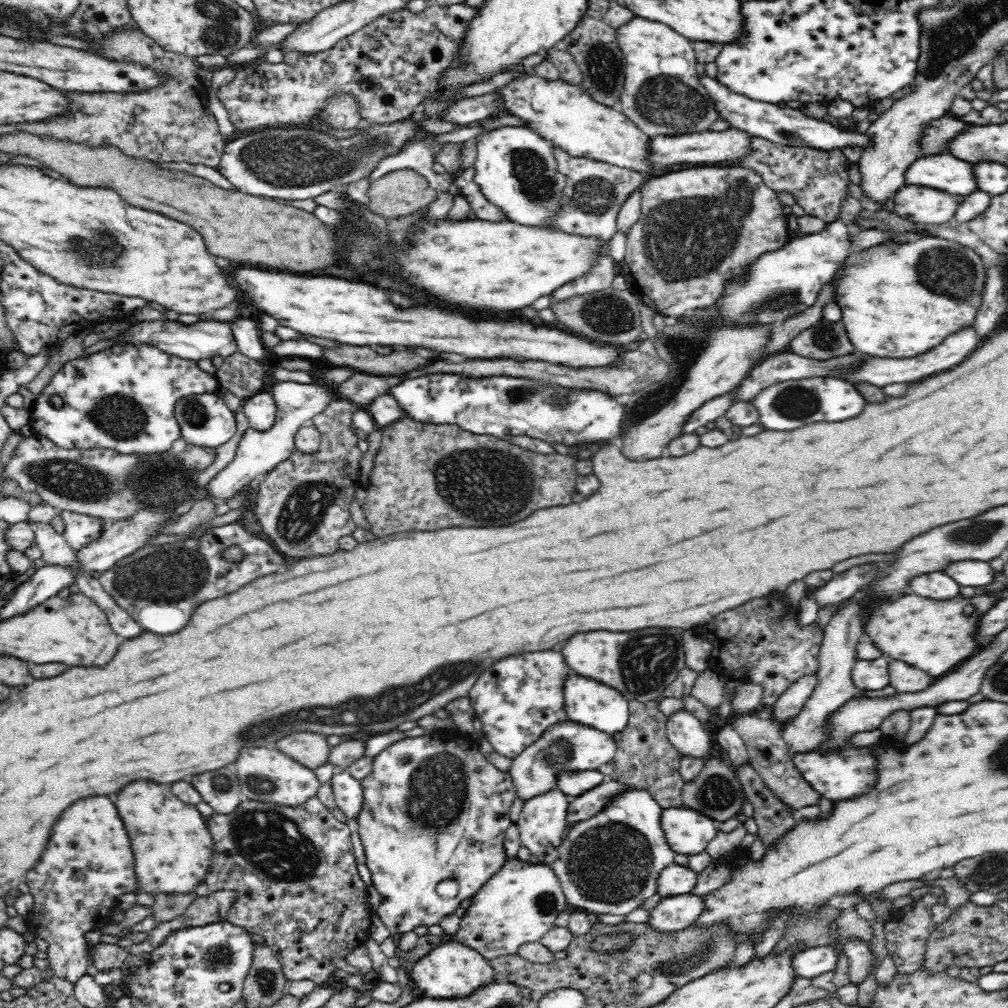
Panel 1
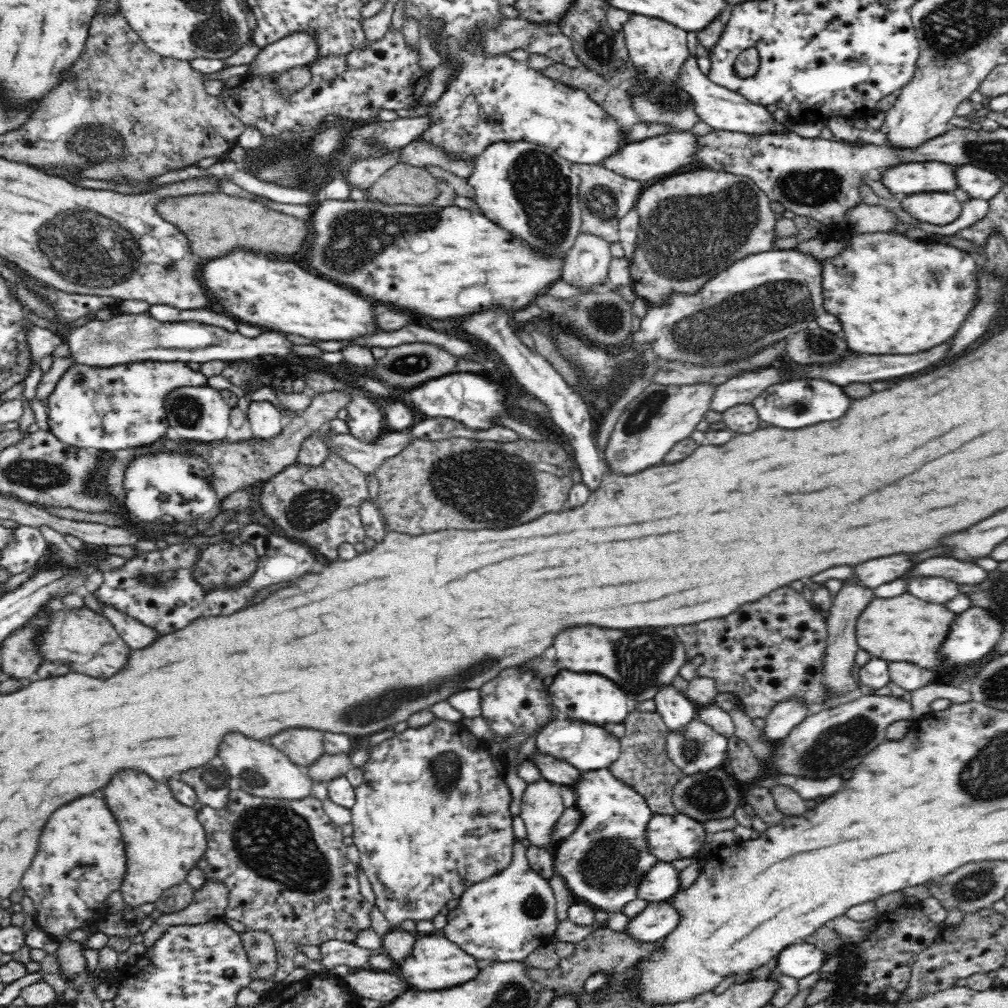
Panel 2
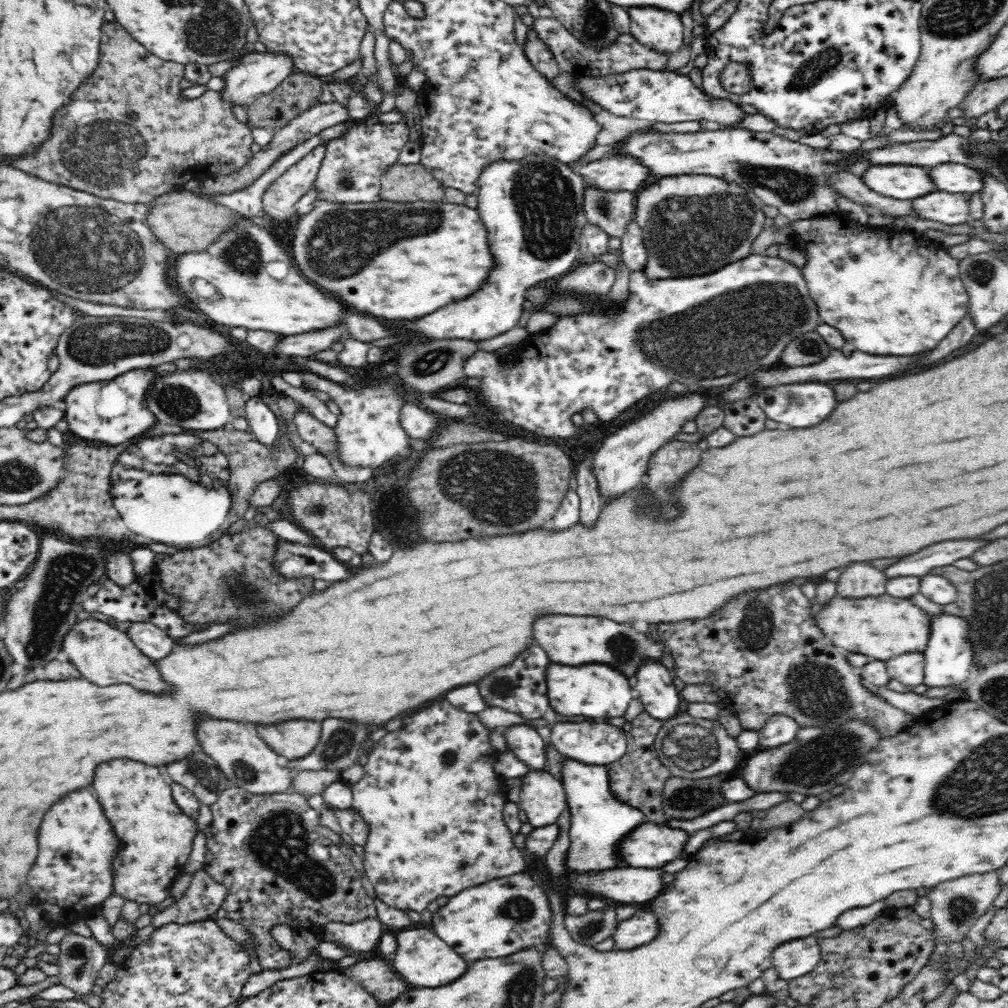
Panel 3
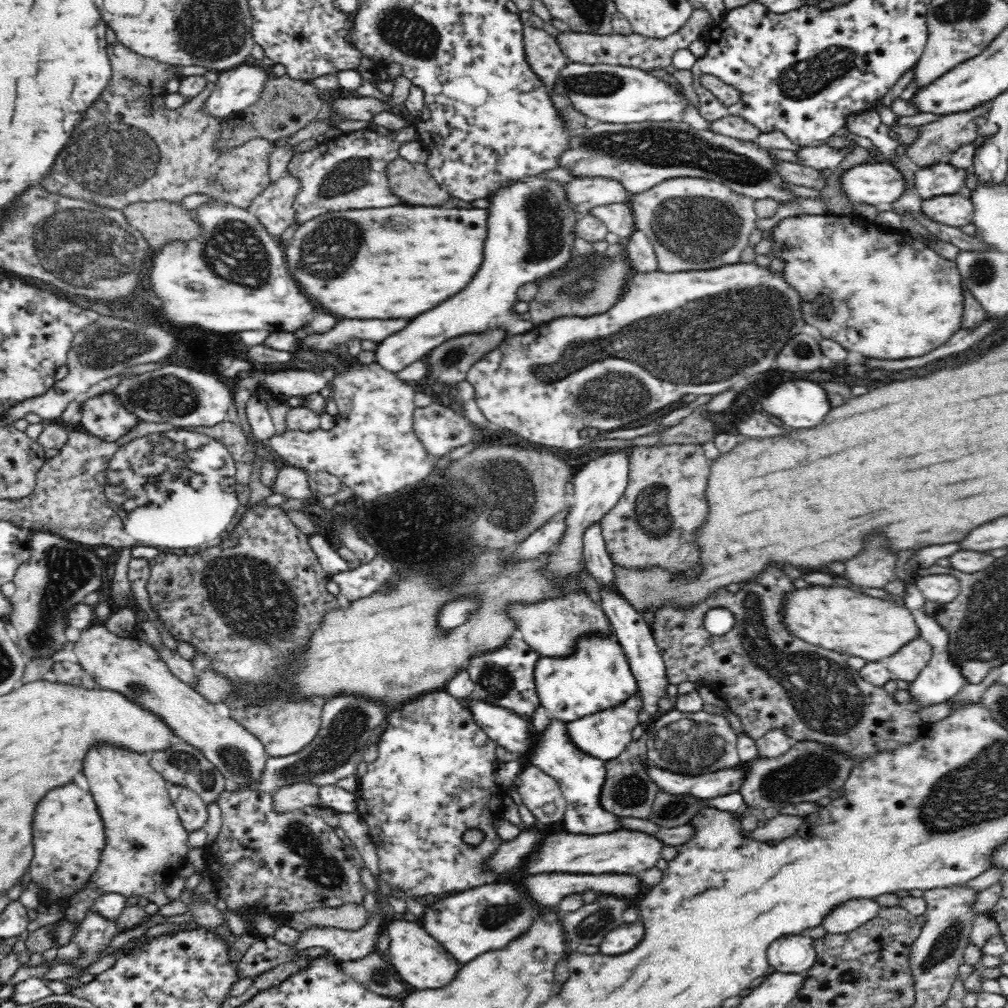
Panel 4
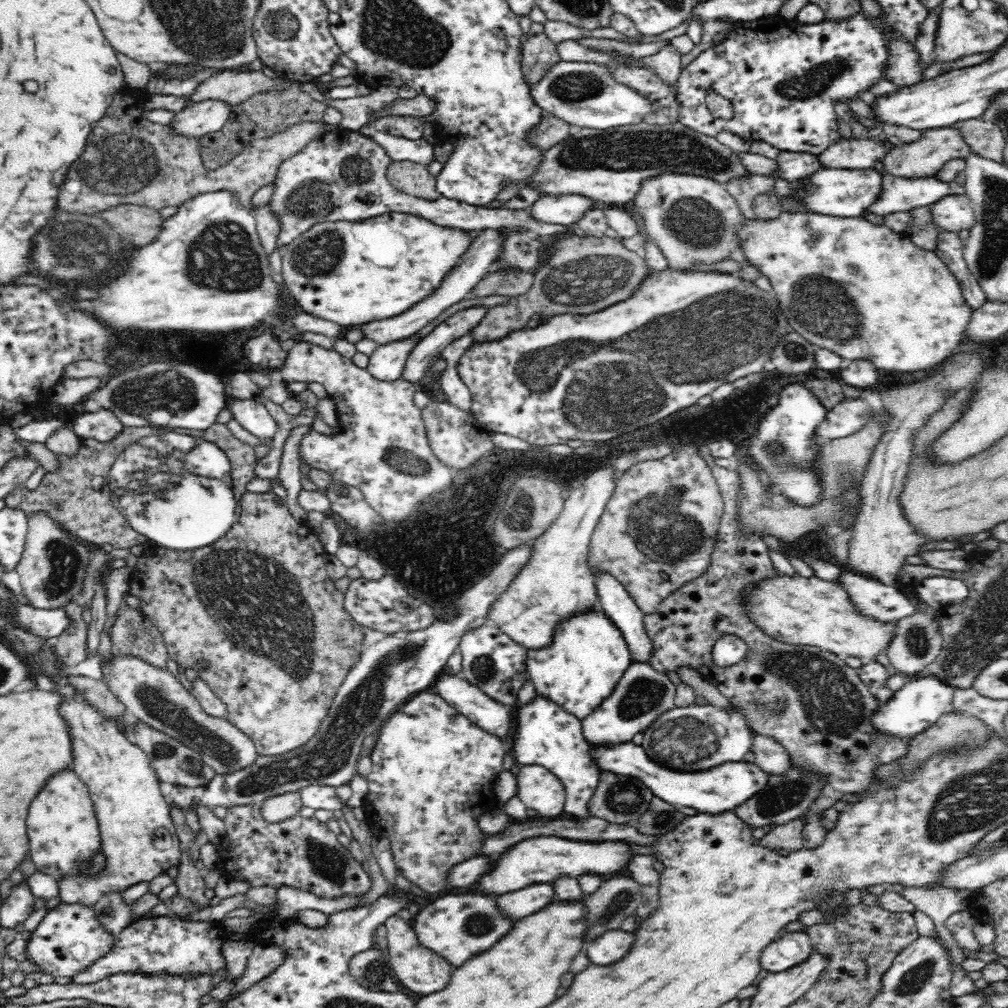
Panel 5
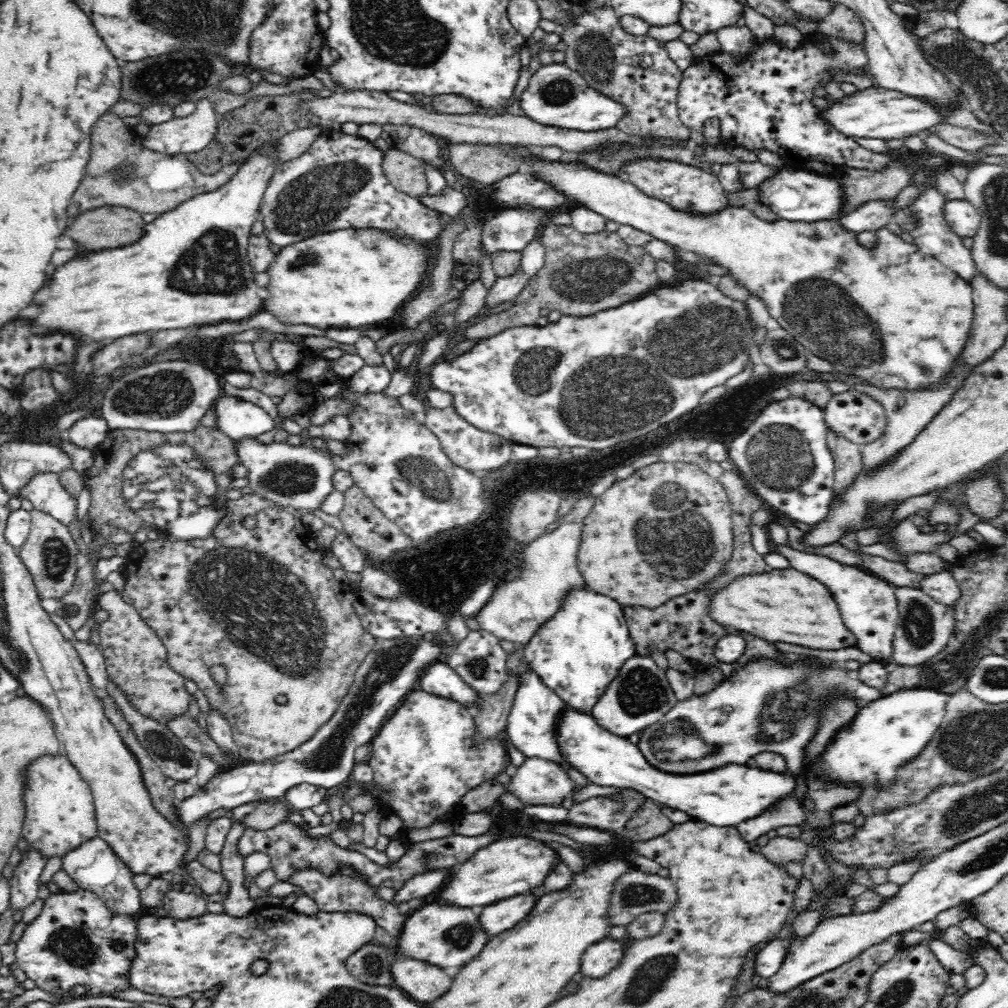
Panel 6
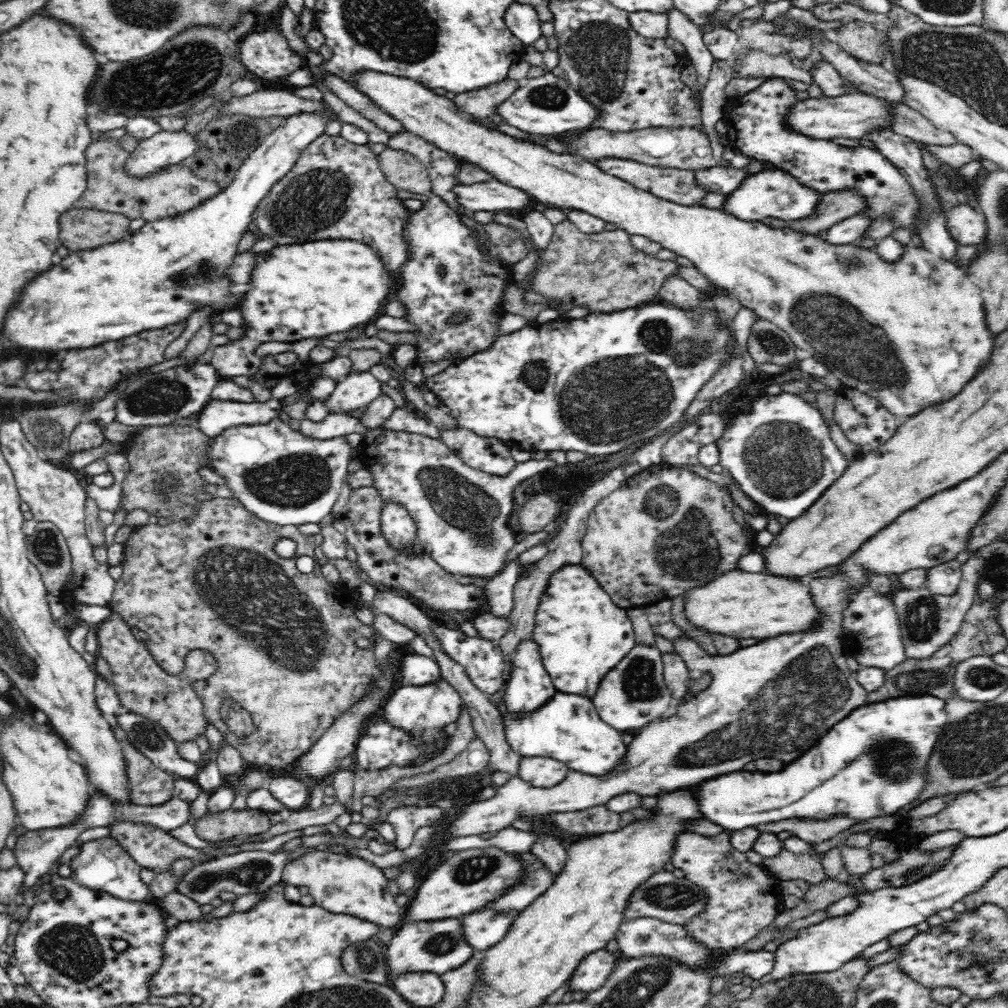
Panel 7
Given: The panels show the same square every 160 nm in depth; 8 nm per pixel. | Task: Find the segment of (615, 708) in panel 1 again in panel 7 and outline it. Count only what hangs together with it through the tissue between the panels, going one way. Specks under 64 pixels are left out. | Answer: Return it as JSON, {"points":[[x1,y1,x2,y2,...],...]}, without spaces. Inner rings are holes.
{"points":[[581,563,561,566,550,576,548,586,540,598,533,634,534,641,538,642,542,651,544,667,551,674,556,690,582,694,593,699,604,674,614,669,636,644,634,628,626,611,612,600,594,575]]}

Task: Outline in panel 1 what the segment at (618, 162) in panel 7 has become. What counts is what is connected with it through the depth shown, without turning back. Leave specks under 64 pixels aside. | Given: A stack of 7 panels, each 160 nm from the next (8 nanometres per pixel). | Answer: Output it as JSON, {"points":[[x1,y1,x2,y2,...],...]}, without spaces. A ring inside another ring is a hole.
{"points":[[696,166,687,170,678,172,666,173,663,176,649,177,648,181,641,186,641,216,638,222,627,232,626,251,624,260,619,262,621,275,624,276,628,283,627,288,636,295,646,306,649,306,653,311,664,315,668,319,678,319,678,316,683,316,687,312,694,309,705,309,712,306,722,294,722,286,731,279,738,279,746,270,746,266,750,262,754,262,761,254,780,250,788,241,790,235,786,218,783,214,783,206,779,202,779,194,775,193,770,187,767,187,762,181,762,178,752,170,741,167,714,167,714,166]]}

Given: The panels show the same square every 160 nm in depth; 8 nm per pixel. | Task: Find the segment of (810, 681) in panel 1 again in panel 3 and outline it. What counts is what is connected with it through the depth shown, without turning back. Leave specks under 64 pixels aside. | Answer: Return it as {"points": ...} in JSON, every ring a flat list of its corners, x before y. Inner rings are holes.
{"points":[[783,714,774,715,758,732,759,746,772,749,791,743,796,738,799,729,794,719]]}

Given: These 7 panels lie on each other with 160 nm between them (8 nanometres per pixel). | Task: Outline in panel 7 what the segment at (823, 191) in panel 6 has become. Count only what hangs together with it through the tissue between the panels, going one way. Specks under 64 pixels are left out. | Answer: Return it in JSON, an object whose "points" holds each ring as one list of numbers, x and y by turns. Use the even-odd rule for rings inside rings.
{"points":[[768,169,744,178,736,190,726,195,724,204,718,210,748,222,760,222,769,217,783,221,802,220,816,211,820,198,820,193,799,184,790,174]]}

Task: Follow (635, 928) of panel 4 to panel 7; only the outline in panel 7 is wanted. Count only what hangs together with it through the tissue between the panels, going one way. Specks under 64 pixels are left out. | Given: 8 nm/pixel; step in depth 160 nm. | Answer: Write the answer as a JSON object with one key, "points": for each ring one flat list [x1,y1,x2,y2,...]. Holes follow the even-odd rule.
{"points":[[606,949,586,955,577,965,577,969,571,974,568,981,568,990,582,991,587,994,602,988,602,985,608,980,610,974,616,967,616,958]]}

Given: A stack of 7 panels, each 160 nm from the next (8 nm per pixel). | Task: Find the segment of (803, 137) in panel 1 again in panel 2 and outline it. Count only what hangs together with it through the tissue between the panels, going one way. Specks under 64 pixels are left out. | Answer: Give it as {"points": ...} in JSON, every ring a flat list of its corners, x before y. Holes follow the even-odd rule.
{"points":[[688,52,688,58,680,66,678,78,674,82,674,89,686,93,692,105,692,111,700,117,702,122,711,126,714,130,734,131,746,134,764,134,764,132,789,132,784,123,774,123,772,113,766,111,766,107,754,104,744,98,742,94,728,90,722,86,714,84,700,70,697,57]]}

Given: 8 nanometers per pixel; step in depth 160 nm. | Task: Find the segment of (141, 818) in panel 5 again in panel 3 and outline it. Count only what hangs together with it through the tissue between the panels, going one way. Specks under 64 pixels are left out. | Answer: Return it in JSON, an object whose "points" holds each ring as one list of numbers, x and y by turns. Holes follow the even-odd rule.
{"points":[[114,758,102,762,96,770,92,788,108,816,114,832,122,844,120,852,140,852,140,840,146,844,144,854,118,854,112,858,112,886,114,894,126,901,158,905,169,897,170,885,185,872,192,839,198,832,198,823,186,816,172,800,170,786,164,782,156,766,134,762,130,758]]}

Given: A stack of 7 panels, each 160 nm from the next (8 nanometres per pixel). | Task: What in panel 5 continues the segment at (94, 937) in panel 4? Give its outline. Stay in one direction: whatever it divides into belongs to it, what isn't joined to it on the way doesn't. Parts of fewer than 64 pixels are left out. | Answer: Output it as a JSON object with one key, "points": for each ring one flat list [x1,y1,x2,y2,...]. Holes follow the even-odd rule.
{"points":[[117,890,107,892,93,907,102,926,105,926,106,930,116,935,136,920,131,904,124,900,122,893]]}

